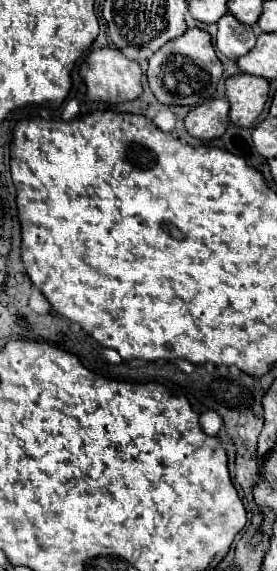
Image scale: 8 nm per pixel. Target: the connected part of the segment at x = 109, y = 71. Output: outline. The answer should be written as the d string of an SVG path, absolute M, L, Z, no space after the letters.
M99 47L93 49L79 65L79 75L87 85L87 95L91 101L109 101L121 103L131 101L141 95L141 67L137 61L127 59L115 47Z

